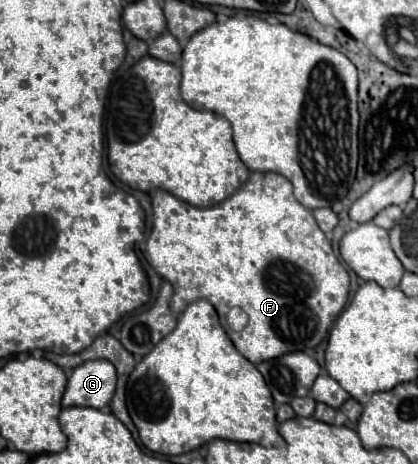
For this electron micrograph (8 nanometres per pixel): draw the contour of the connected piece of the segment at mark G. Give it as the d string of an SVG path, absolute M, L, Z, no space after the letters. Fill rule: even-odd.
M86 361L70 373L66 393L62 399L62 407L82 405L82 407L104 409L106 405L110 405L114 389L116 389L116 367L110 361Z

